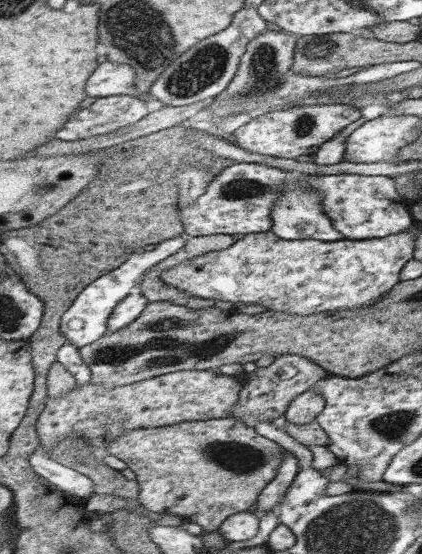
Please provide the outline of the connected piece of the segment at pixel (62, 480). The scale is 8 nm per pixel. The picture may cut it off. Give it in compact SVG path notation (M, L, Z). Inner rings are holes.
M39 445L29 461L39 469L40 476L68 495L90 498L97 493L97 483L93 479L52 459L51 454L45 451L45 445Z

